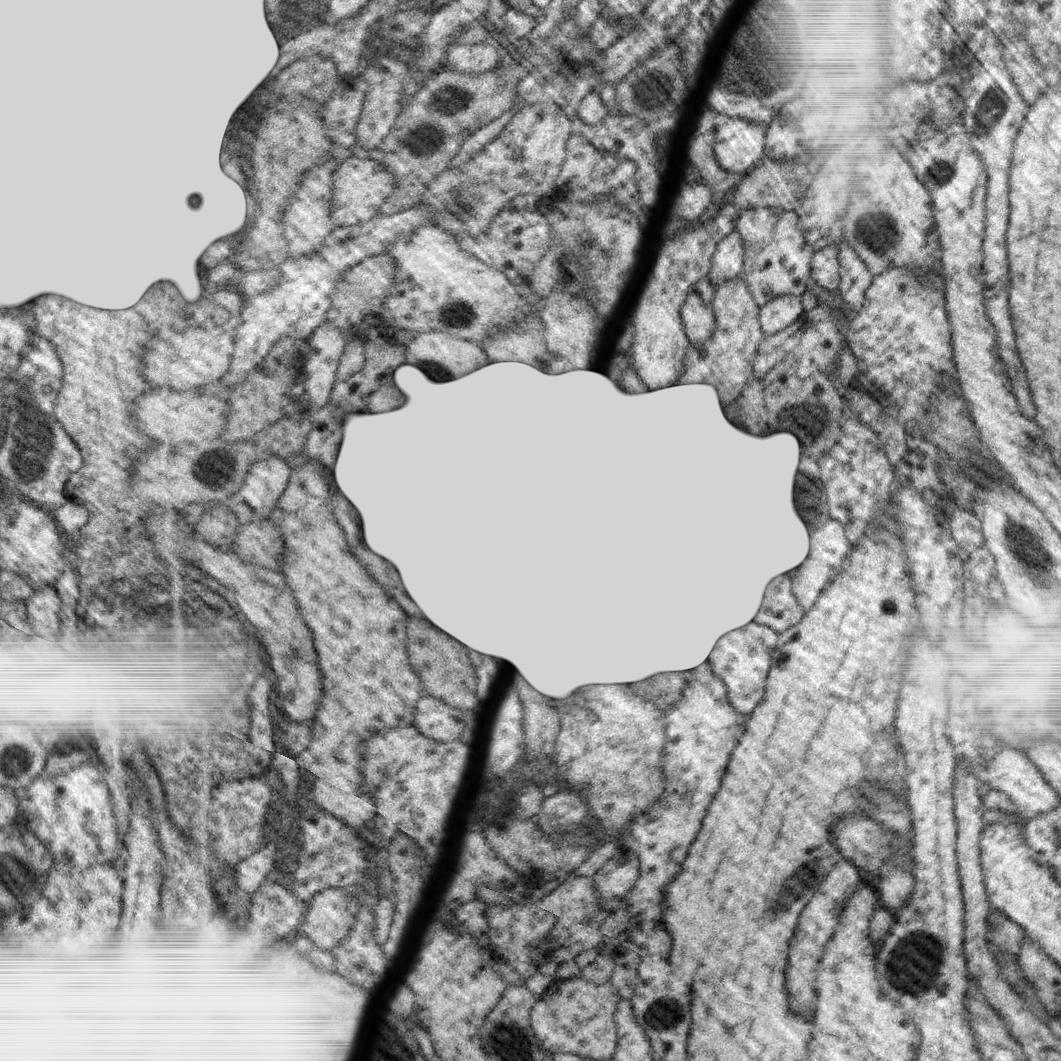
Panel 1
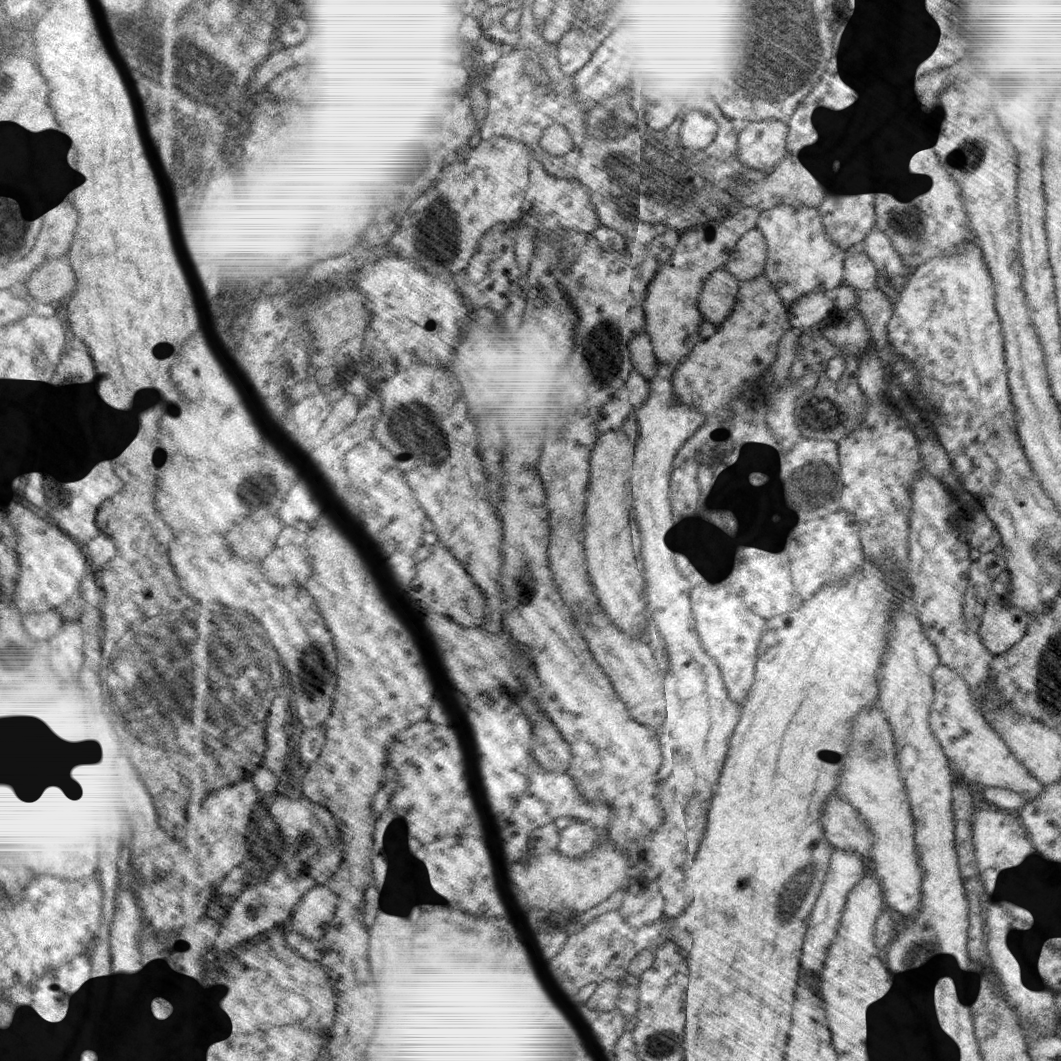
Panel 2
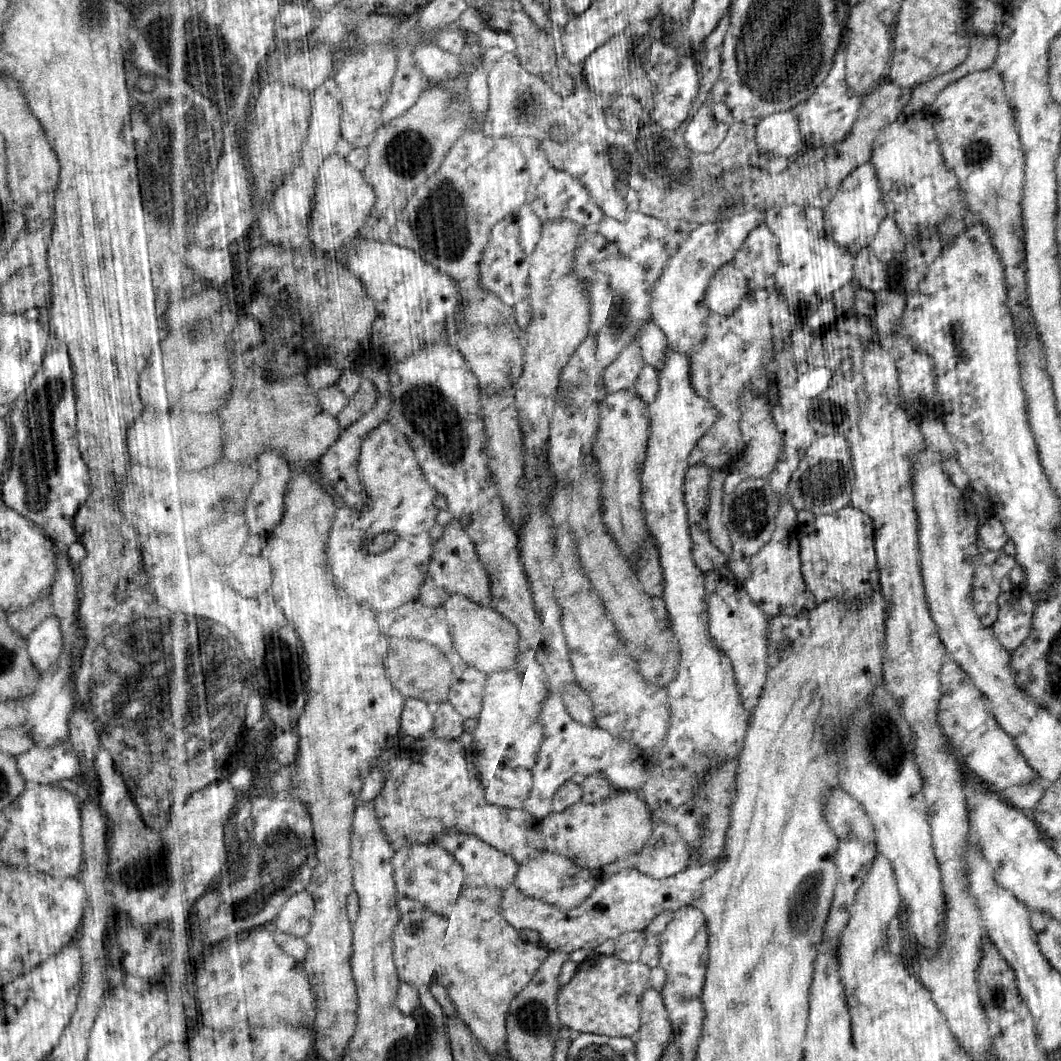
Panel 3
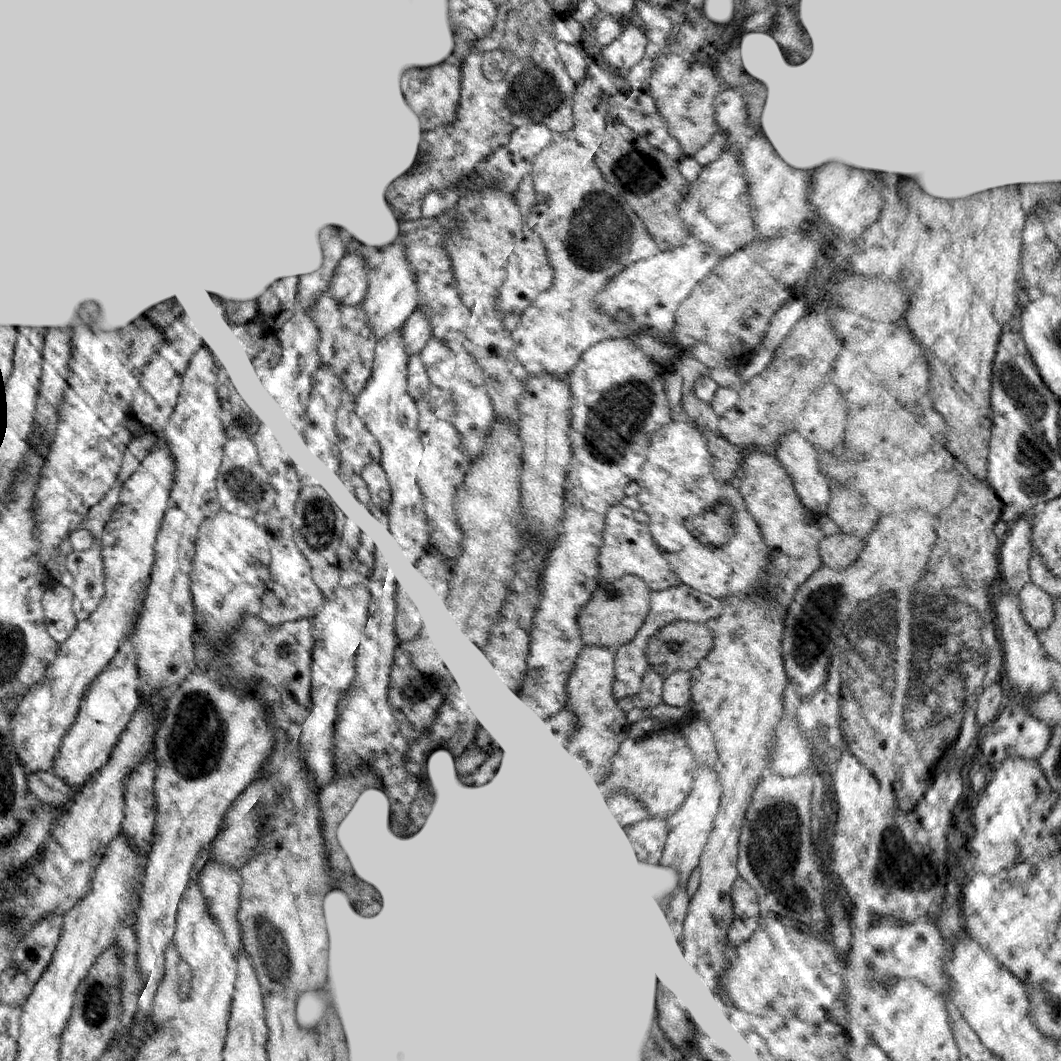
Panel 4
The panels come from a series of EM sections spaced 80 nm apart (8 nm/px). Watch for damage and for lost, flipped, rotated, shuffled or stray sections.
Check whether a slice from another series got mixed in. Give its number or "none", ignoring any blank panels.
none

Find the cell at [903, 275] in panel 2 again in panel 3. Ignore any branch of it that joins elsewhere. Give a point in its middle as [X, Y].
[890, 245]

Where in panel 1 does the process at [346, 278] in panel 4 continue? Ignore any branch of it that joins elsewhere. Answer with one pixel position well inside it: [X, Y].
[700, 314]

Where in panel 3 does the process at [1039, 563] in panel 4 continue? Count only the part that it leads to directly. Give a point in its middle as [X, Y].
[24, 622]

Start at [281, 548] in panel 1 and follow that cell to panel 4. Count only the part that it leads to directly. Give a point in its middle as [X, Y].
[835, 552]

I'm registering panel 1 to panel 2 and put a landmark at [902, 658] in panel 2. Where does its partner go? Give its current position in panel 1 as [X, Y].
[912, 665]

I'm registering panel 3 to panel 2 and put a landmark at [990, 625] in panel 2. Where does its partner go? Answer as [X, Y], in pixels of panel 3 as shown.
[999, 625]

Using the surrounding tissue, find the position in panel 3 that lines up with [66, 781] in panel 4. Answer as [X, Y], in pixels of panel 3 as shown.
[1013, 782]

